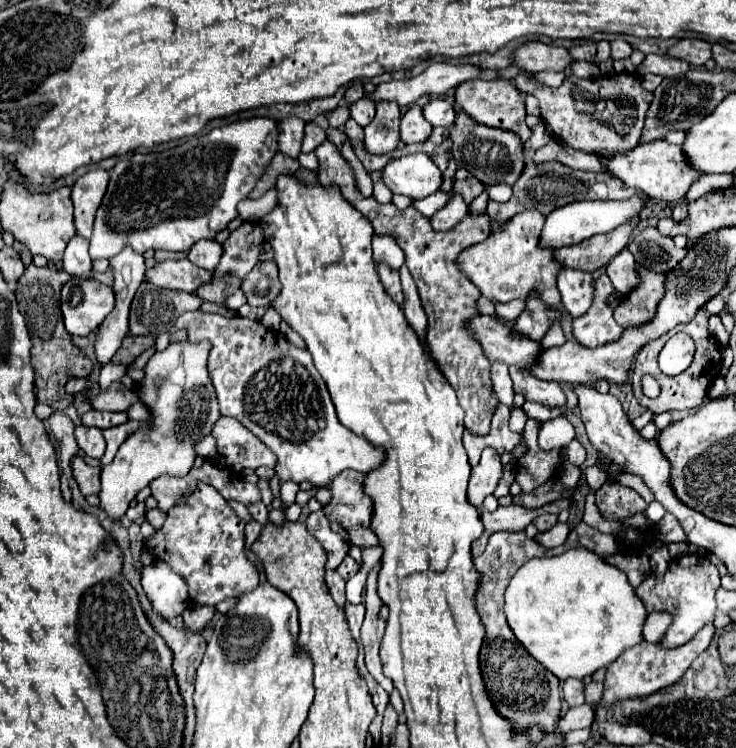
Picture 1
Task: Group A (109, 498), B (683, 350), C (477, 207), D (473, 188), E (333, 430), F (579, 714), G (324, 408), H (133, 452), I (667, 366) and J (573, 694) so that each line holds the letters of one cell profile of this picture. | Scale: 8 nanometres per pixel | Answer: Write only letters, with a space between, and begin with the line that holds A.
A H
B I
C
D
E G
F
J

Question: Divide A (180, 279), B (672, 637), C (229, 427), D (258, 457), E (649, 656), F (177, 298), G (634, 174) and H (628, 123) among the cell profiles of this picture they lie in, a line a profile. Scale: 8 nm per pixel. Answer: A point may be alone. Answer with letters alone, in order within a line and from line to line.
A
B
C D
E
F
G
H

